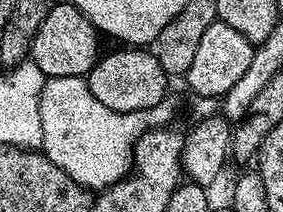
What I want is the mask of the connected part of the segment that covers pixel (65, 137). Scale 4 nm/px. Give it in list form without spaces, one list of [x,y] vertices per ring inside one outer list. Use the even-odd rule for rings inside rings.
[[[83,76],[74,78],[47,77],[44,89],[41,92],[41,118],[42,118],[42,151],[44,155],[54,162],[74,182],[78,182],[83,188],[89,190],[103,190],[119,180],[123,180],[134,167],[134,153],[141,136],[149,130],[162,128],[173,123],[176,116],[176,108],[171,104],[171,99],[165,100],[158,106],[146,110],[134,110],[133,112],[119,112],[110,110],[110,106],[102,106],[94,94],[90,94],[90,86]]]

